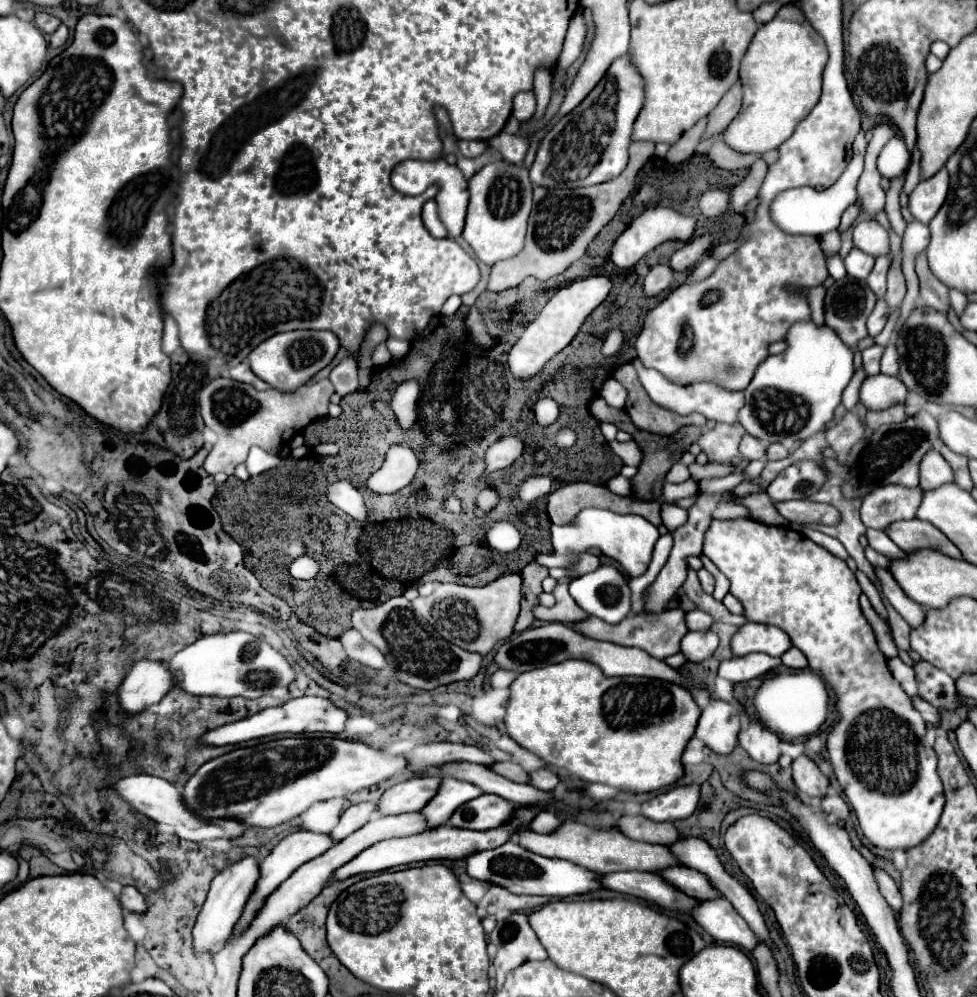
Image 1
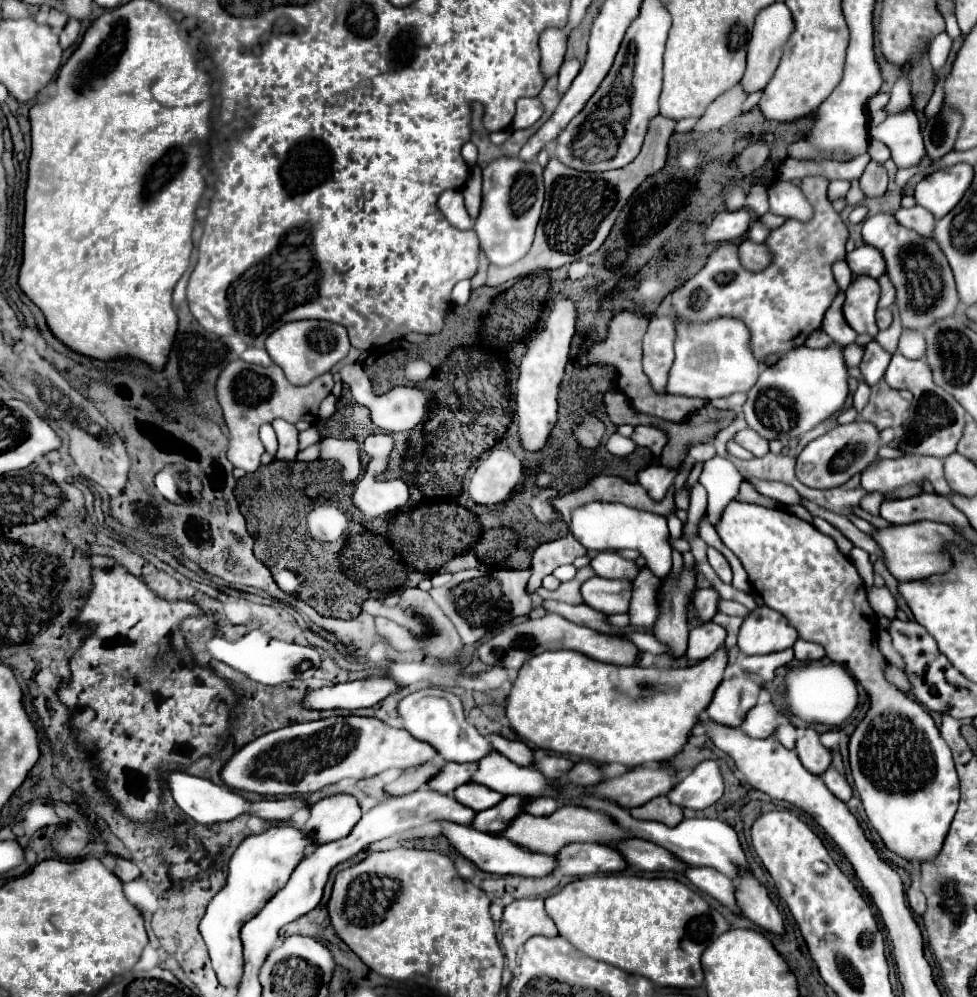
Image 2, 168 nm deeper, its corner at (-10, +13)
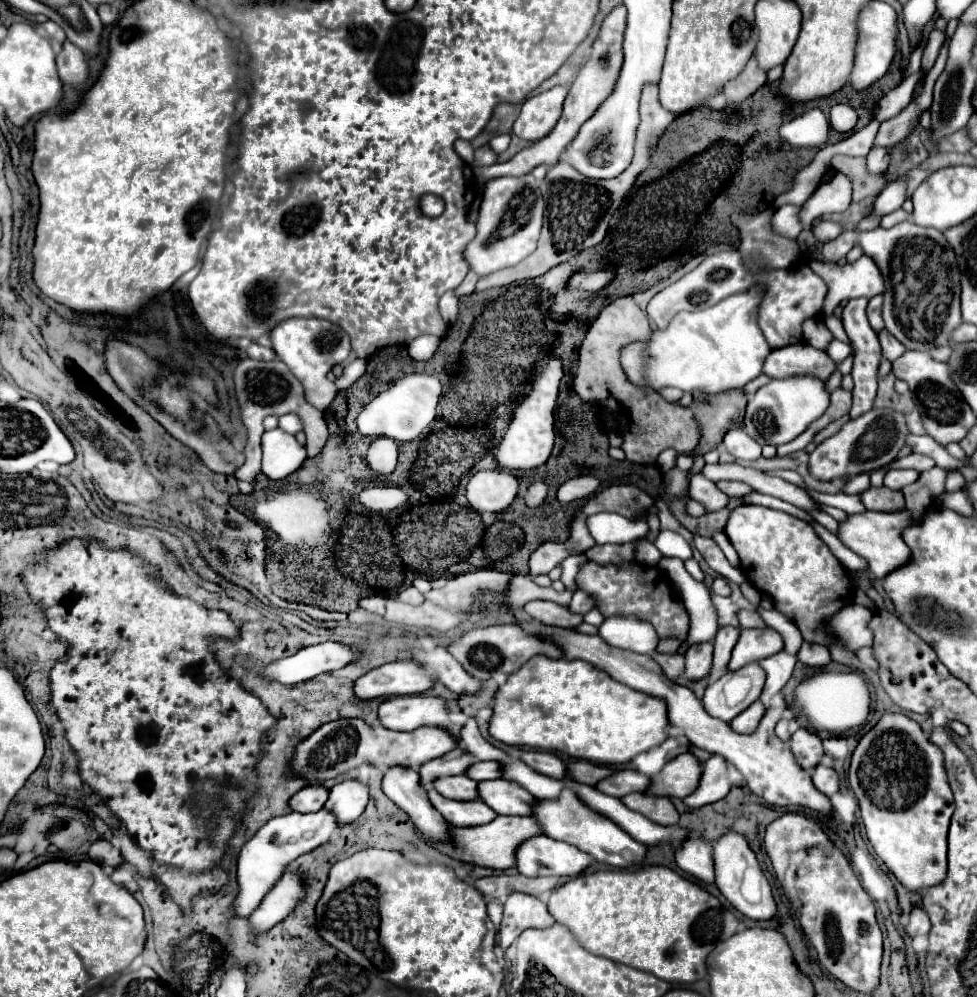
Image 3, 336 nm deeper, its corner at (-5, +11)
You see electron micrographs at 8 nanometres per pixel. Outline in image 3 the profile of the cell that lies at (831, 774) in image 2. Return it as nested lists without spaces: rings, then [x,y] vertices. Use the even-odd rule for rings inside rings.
[[[819,764],[811,770],[811,778],[813,778],[813,784],[825,796],[833,796],[833,794],[839,792],[839,780],[837,780],[837,772],[833,768],[827,768],[827,766]]]

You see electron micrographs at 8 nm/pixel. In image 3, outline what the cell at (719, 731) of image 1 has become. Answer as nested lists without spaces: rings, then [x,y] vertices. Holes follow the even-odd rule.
[[[755,662],[735,672],[727,670],[727,674],[707,686],[703,706],[713,718],[731,722],[737,714],[741,714],[759,698],[763,684],[765,672]]]

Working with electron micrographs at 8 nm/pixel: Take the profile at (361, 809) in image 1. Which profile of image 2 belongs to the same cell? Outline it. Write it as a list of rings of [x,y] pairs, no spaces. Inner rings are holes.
[[[424,764],[424,766],[418,766],[414,772],[404,772],[398,780],[394,780],[392,784],[386,786],[386,792],[390,796],[402,796],[402,794],[414,792],[414,790],[426,786],[426,782],[430,778],[434,778],[434,774],[438,774],[440,768],[442,768],[442,764]]]

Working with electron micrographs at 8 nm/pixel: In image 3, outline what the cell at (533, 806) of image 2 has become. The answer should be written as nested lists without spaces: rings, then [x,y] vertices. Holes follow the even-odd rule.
[[[485,780],[479,782],[481,800],[491,806],[497,814],[513,816],[531,816],[537,800],[525,792],[519,784],[507,780]]]

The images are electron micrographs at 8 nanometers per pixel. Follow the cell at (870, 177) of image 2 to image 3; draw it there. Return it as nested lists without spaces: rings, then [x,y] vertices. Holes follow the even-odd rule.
[[[873,148],[867,156],[867,170],[869,174],[881,174],[889,166],[889,150],[887,148]]]

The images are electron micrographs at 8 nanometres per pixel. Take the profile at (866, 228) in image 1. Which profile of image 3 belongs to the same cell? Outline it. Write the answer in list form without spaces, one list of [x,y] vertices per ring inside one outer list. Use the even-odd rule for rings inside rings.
[[[901,222],[893,228],[879,226],[869,232],[851,230],[843,236],[840,234],[836,239],[823,244],[822,255],[825,260],[837,263],[844,258],[844,252],[857,242],[863,248],[863,254],[875,260],[885,278],[885,328],[907,350],[925,352],[933,346],[945,346],[953,328],[961,324],[959,270],[945,236],[935,228],[923,228],[915,222]]]

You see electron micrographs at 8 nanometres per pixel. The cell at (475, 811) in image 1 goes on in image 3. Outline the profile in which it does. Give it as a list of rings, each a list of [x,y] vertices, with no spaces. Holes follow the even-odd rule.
[[[447,776],[447,778],[435,780],[433,786],[441,796],[451,798],[451,800],[461,800],[461,802],[481,800],[479,790],[477,790],[479,784],[467,776]]]

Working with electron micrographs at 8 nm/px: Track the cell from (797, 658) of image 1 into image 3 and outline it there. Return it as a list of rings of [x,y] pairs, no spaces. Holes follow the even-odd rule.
[[[803,642],[799,652],[797,652],[797,660],[807,664],[807,666],[813,666],[813,668],[821,668],[825,664],[831,662],[831,656],[829,656],[829,650],[821,648],[819,644],[809,644],[809,642]]]

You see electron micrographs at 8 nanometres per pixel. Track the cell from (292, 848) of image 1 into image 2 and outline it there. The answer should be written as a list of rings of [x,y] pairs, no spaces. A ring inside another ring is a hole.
[[[332,794],[312,806],[302,830],[314,832],[316,844],[324,844],[348,836],[360,816],[360,804],[352,794]]]

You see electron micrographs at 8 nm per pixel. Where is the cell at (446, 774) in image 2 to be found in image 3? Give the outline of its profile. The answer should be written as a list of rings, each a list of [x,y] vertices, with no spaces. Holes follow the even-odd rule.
[[[475,760],[475,762],[465,770],[465,776],[481,782],[481,780],[499,778],[501,772],[499,772],[499,764],[497,764],[497,762],[479,762],[479,760]]]

